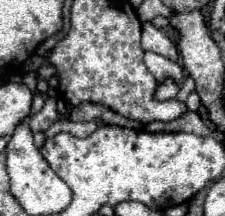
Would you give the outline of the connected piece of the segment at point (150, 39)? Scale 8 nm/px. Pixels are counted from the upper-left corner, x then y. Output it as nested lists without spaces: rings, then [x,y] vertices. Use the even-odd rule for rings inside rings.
[[[150,22],[142,24],[142,48],[152,50],[156,54],[162,54],[170,60],[178,60],[178,50],[172,44],[172,40],[160,28],[156,28]]]

